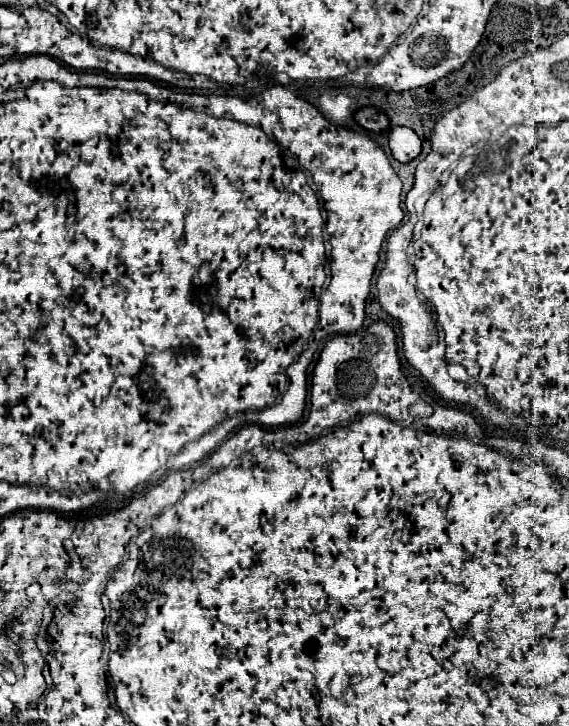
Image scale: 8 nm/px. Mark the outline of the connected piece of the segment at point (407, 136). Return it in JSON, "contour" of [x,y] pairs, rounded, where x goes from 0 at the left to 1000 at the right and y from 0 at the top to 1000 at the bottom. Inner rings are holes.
{"contour":[[[685,178],[685,208],[703,225],[721,225],[738,213],[742,194],[721,178]]]}

